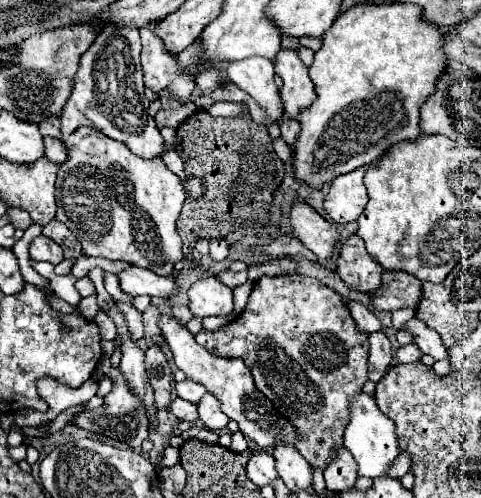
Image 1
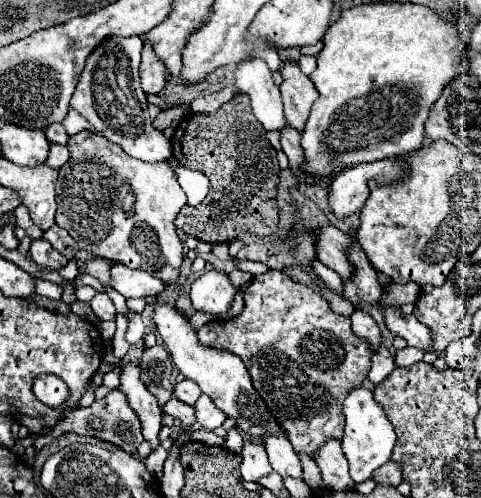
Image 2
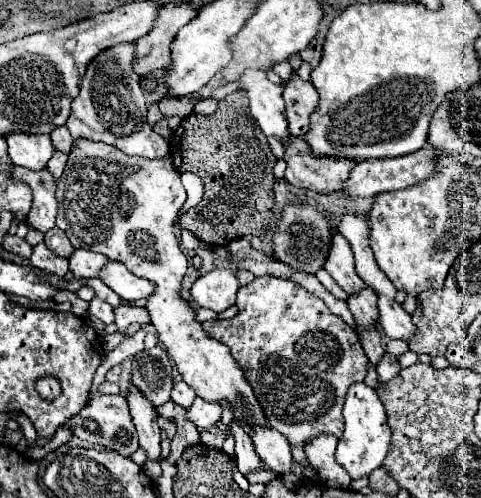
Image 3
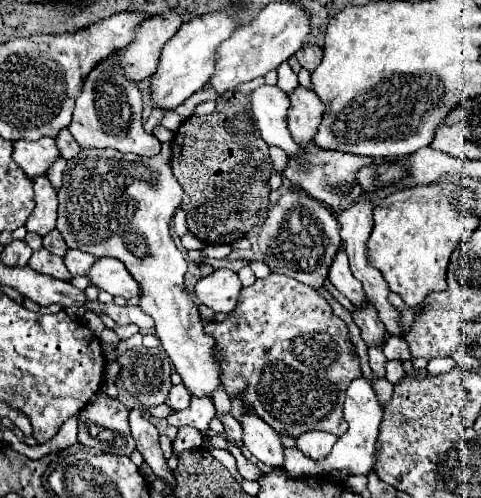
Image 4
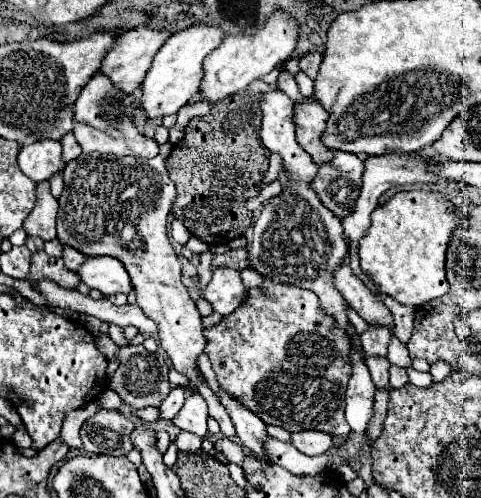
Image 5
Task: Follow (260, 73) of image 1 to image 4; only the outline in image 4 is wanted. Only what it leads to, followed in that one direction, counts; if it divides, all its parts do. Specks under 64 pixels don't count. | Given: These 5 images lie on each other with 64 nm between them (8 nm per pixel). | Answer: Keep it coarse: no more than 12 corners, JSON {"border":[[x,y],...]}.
{"border":[[276,86],[252,92],[252,110],[268,146],[300,158],[286,112],[290,98]]}

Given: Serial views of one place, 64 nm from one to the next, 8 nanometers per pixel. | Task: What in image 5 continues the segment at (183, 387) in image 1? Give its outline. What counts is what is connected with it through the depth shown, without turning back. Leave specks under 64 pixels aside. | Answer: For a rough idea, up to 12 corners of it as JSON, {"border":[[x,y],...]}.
{"border":[[184,388],[172,392],[158,406],[162,420],[172,420],[186,400]]}

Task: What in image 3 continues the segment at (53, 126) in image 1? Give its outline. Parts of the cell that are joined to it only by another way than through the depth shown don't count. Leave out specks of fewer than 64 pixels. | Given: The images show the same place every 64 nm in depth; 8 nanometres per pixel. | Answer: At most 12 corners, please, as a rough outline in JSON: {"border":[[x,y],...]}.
{"border":[[66,126],[56,128],[52,144],[56,150],[70,154],[74,138]]}

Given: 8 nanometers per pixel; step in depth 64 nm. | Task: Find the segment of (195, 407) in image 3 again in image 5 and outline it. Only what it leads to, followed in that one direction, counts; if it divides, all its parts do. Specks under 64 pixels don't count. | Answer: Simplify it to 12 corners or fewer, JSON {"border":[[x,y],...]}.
{"border":[[190,394],[176,424],[184,432],[206,436],[206,402]]}

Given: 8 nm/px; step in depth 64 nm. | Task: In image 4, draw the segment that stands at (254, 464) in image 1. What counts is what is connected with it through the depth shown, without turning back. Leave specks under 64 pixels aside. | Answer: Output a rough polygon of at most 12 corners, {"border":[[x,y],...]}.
{"border":[[228,412],[218,416],[224,424],[224,434],[242,446],[242,426]]}

